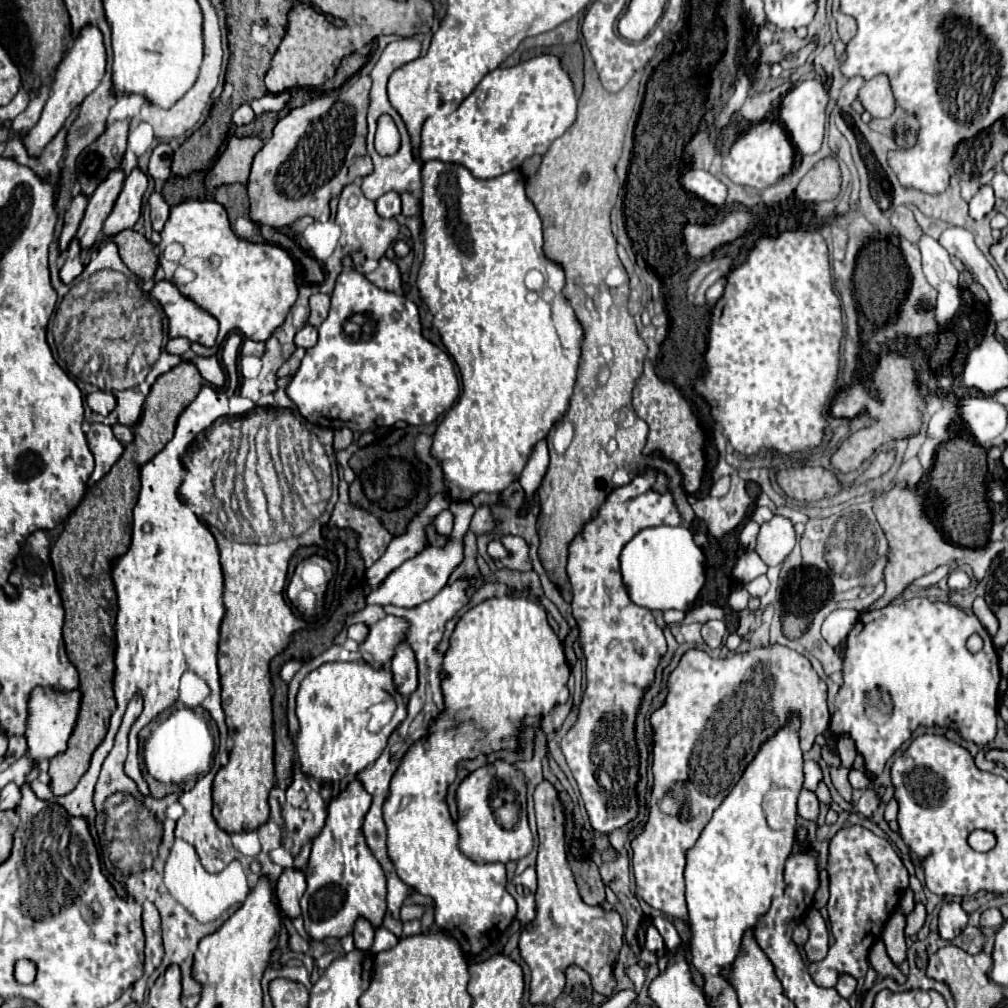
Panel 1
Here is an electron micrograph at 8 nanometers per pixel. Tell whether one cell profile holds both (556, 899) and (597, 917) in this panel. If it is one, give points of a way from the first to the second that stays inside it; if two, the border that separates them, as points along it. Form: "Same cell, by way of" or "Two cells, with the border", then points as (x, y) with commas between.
Same cell, by way of (576, 911)

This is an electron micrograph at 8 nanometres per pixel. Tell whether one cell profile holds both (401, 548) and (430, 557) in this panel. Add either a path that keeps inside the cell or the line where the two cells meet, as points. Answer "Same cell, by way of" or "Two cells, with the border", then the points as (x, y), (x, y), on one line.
Two cells, with the border (372, 591), (378, 588), (379, 584), (395, 568), (401, 566), (403, 562), (418, 556), (428, 546)

